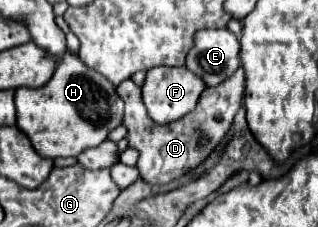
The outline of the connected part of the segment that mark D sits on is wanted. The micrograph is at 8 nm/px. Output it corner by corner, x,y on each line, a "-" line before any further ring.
238,68
238,72
234,72
226,82
218,84
216,88
206,88
198,100
196,110
192,110
190,114
186,114
184,118
176,122
158,126
146,112
140,86
136,86
132,80
124,80
118,86
118,90
126,102
126,116
124,116
124,126
128,128
126,138
130,140
130,146
140,152
140,158
136,164
140,170
140,178
150,186
160,186
160,184
168,184
184,176
186,172
198,168
230,130
232,120
242,104
240,86
244,92
244,70
242,68

